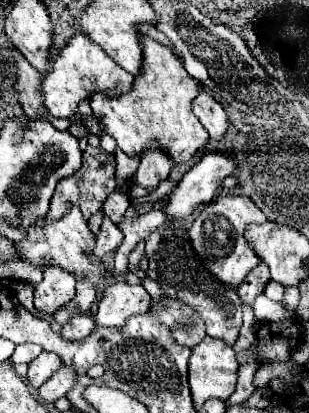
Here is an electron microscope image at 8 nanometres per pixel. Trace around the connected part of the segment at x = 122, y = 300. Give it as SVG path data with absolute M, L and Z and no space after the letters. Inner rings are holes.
M110 284L98 302L96 324L106 328L122 328L134 314L150 310L150 294L142 284Z

